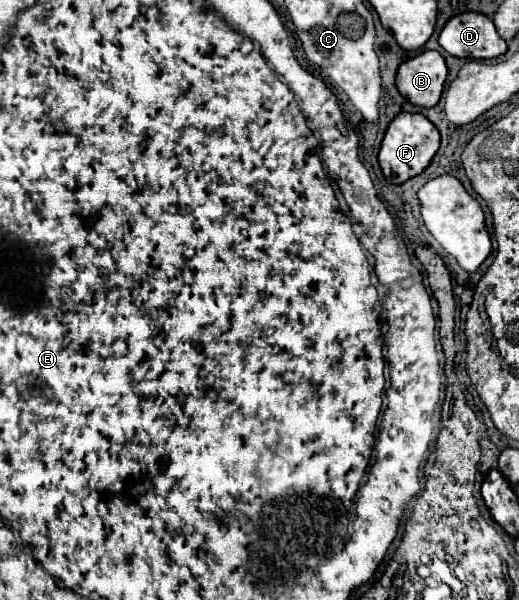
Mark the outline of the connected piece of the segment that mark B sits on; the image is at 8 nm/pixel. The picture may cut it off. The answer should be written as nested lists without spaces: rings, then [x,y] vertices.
[[[420,52],[398,66],[396,88],[416,106],[436,106],[444,90],[448,68],[438,52]]]

